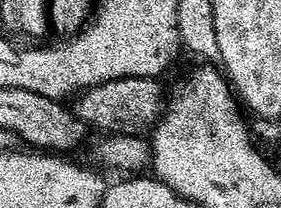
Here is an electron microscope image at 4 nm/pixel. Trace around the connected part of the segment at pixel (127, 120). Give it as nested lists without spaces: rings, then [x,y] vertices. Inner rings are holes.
[[[132,74],[92,88],[84,88],[74,97],[75,116],[92,129],[103,128],[99,130],[107,134],[138,136],[146,133],[161,115],[161,97],[164,92],[162,86],[155,80],[158,79],[147,74]]]

